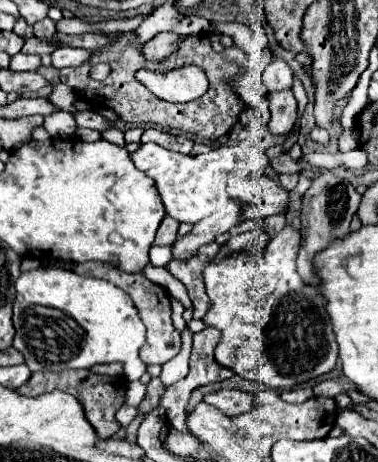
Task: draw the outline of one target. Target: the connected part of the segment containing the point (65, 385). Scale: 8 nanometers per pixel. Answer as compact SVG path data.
M67 369L63 373L51 373L51 371L35 371L31 375L31 379L21 385L17 389L19 395L27 395L27 397L33 397L33 395L41 395L41 393L49 393L49 391L55 391L55 389L61 389L61 391L69 391L73 393L85 407L85 415L87 415L87 421L95 427L97 435L99 437L113 437L121 425L117 423L115 419L115 413L117 409L125 403L125 391L127 391L127 379L123 375L117 375L117 377L107 377L107 375L95 375L91 373L89 369Z

